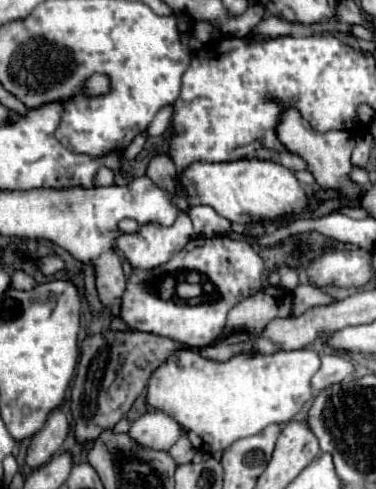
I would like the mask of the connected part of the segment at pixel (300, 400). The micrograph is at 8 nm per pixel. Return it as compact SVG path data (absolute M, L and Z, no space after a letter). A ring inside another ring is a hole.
M182 347L152 373L146 403L172 415L196 451L214 455L230 447L236 439L260 433L270 423L282 425L292 421L314 397L310 381L318 367L320 357L310 349L276 351L272 355L252 351L220 363Z

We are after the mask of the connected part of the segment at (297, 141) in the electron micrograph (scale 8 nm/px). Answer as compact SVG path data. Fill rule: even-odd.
M288 107L288 111L284 111L284 115L280 115L280 123L276 127L276 133L278 133L280 143L284 143L284 147L290 153L302 157L308 163L308 171L314 175L314 179L320 187L338 189L346 197L358 195L356 183L352 183L348 179L348 173L352 169L350 153L352 153L352 147L356 145L354 133L350 133L350 131L326 131L324 135L320 135L320 131L312 131L312 125L300 115L300 111L296 111L296 107Z

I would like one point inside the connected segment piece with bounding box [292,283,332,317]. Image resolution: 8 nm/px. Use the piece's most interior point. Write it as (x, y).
(304, 296)

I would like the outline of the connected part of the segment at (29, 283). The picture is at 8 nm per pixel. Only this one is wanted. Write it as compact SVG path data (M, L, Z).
M14 271L14 275L12 275L12 287L28 291L30 287L38 287L38 281L32 275L24 273L24 271Z

